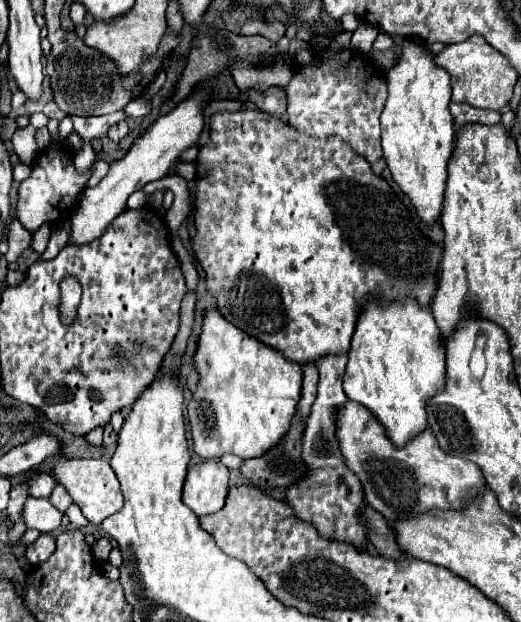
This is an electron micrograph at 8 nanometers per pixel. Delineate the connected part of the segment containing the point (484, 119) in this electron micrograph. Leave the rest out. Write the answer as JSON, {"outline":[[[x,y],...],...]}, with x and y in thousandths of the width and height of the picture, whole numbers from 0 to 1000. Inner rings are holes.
{"outline":[[[866,166],[866,185],[873,195],[873,207],[881,211],[893,201],[919,198],[919,201],[954,201],[962,185],[954,178],[931,178],[931,175],[912,175],[896,166]]]}

